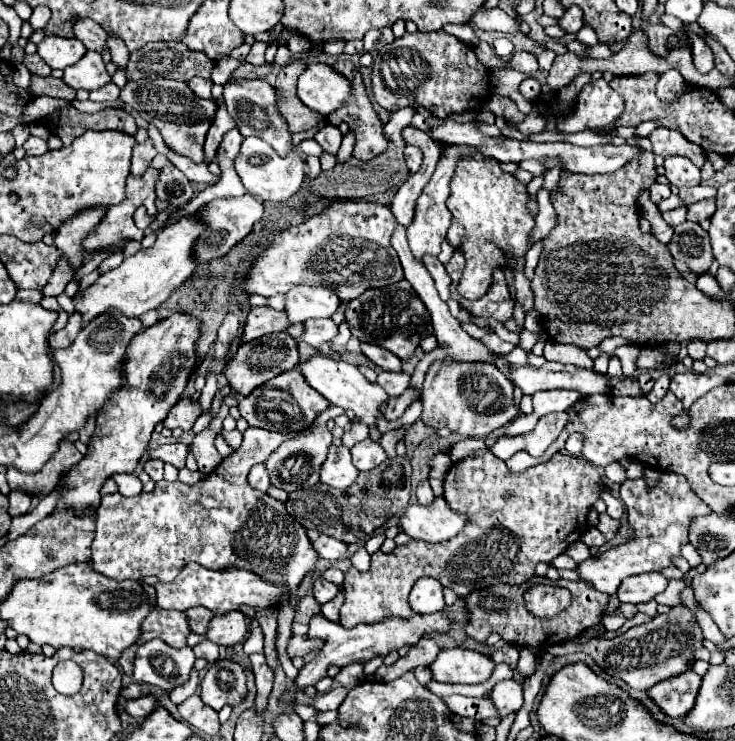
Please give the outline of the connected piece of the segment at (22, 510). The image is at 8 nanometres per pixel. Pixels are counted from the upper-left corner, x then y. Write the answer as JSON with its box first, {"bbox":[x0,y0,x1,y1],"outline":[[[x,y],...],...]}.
{"bbox":[9,491,31,517],"outline":[[[11,491],[9,493],[9,513],[13,517],[17,515],[25,515],[29,511],[29,505],[31,505],[31,497],[29,493],[21,493],[21,491]]]}

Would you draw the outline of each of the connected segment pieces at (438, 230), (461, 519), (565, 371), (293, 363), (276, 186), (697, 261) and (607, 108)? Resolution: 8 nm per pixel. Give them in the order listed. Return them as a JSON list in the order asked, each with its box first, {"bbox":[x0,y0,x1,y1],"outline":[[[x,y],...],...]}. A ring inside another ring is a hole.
[{"bbox":[407,145,477,259],"outline":[[[455,145],[455,147],[449,147],[449,149],[445,151],[445,155],[439,159],[437,169],[435,169],[431,181],[425,185],[425,189],[423,189],[421,195],[417,197],[415,217],[413,217],[413,223],[411,223],[409,229],[407,229],[409,247],[411,247],[411,251],[413,251],[413,255],[415,255],[417,259],[421,259],[425,253],[437,255],[437,253],[441,251],[441,241],[445,239],[447,229],[449,229],[449,225],[451,225],[451,213],[449,213],[449,209],[445,207],[445,199],[449,197],[449,187],[447,187],[447,183],[449,183],[451,177],[453,177],[453,171],[455,171],[457,161],[459,161],[465,153],[469,155],[469,153],[473,153],[473,151],[477,151],[477,149],[473,149],[473,147],[457,147],[457,145]]]},{"bbox":[399,497,467,543],"outline":[[[435,497],[429,507],[419,503],[407,507],[399,519],[399,525],[411,539],[439,543],[455,537],[465,527],[465,521],[467,517],[451,511],[443,497]]]},{"bbox":[509,363,609,397],"outline":[[[511,363],[509,379],[523,395],[533,395],[547,389],[577,389],[583,397],[609,393],[609,377],[593,369],[577,369],[563,363],[545,363],[543,367]]]},{"bbox":[223,333,299,397],"outline":[[[271,333],[271,335],[259,337],[257,345],[251,345],[251,343],[239,345],[237,353],[227,361],[223,373],[225,373],[225,379],[227,379],[229,387],[237,395],[247,397],[253,389],[257,389],[265,381],[269,381],[269,379],[297,367],[297,363],[299,363],[299,353],[297,353],[293,337],[289,333]]]},{"bbox":[235,137,305,203],"outline":[[[249,137],[249,139],[243,139],[241,151],[235,159],[235,171],[239,173],[247,193],[251,193],[253,197],[259,197],[261,201],[283,203],[301,189],[305,181],[305,159],[297,151],[281,157],[269,143],[257,137]]]},{"bbox":[669,221,713,273],"outline":[[[685,221],[675,227],[669,251],[673,257],[685,261],[695,273],[705,273],[713,263],[709,235],[693,221]]]},{"bbox":[559,78,623,131],"outline":[[[603,78],[585,84],[569,117],[559,117],[561,131],[585,131],[613,123],[623,113],[623,99]]]}]

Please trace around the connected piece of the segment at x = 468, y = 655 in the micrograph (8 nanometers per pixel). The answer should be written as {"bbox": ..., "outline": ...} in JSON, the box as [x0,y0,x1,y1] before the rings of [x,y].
{"bbox":[429,649,495,683],"outline":[[[443,649],[429,671],[441,683],[481,683],[491,677],[495,663],[477,651]]]}

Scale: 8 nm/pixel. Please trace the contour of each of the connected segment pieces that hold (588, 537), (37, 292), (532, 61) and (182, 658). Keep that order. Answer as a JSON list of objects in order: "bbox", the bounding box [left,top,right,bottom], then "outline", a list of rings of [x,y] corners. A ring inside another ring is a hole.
[{"bbox":[581,527,603,547],"outline":[[[587,527],[587,531],[585,531],[585,535],[581,537],[581,541],[587,545],[587,547],[603,547],[603,535],[601,535],[601,531],[597,529],[597,527]]]},{"bbox":[17,289,43,303],"outline":[[[19,289],[19,291],[17,291],[17,299],[39,303],[39,301],[43,299],[43,291],[41,291],[41,289]]]},{"bbox":[509,51,539,71],"outline":[[[521,51],[521,53],[515,53],[511,59],[509,59],[509,67],[511,69],[521,69],[521,71],[537,71],[539,65],[537,65],[537,57],[527,53],[527,51]]]},{"bbox":[133,639,195,691],"outline":[[[153,639],[139,647],[135,657],[133,679],[163,691],[171,691],[189,681],[195,655],[189,647],[173,649],[161,639]]]}]

